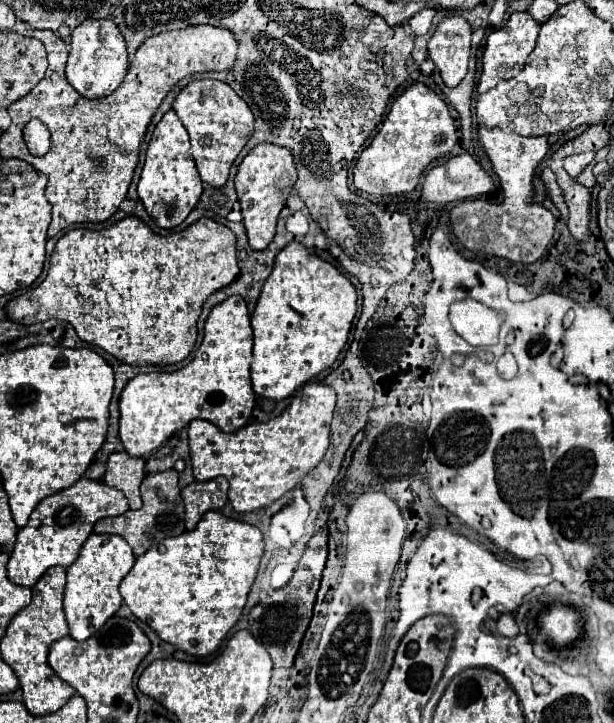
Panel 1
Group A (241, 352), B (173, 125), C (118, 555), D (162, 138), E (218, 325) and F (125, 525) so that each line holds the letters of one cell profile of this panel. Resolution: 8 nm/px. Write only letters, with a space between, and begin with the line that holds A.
A E
B D
C
F

